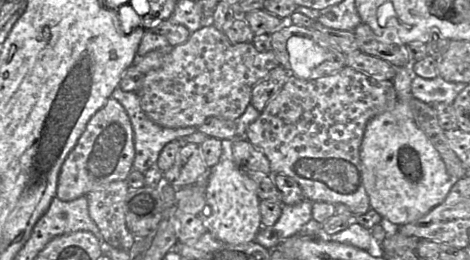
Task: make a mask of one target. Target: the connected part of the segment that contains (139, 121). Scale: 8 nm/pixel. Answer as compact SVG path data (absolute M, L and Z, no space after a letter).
M118 86L112 97L121 103L131 121L135 147L133 169L142 173L156 165L159 154L167 143L198 130L198 127L165 128L157 125L142 110L137 91L123 91Z

